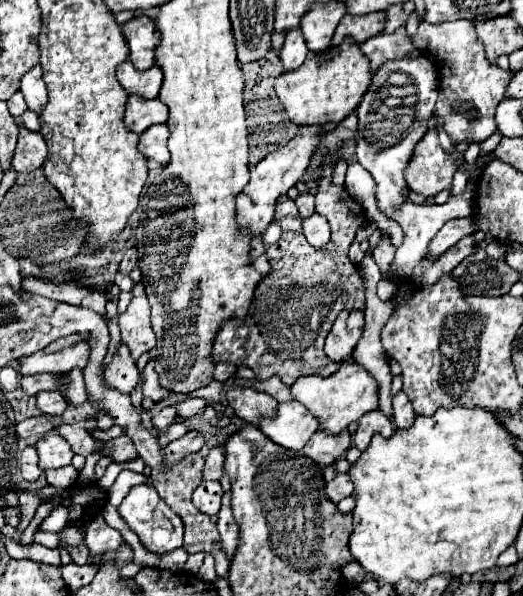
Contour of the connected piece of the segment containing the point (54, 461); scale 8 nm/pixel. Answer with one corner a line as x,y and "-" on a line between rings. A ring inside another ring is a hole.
56,433
38,439
36,451
38,451
38,457
40,457
38,465
42,469
58,469
58,467
70,465
72,457
74,457
74,453
72,453
70,445
66,443
66,439
62,439

